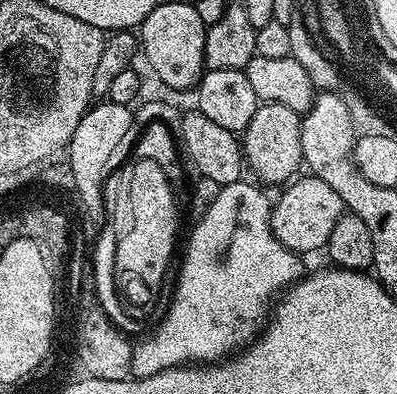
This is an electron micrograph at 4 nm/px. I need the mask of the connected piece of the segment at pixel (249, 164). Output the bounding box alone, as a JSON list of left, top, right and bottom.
[241,101,303,186]

